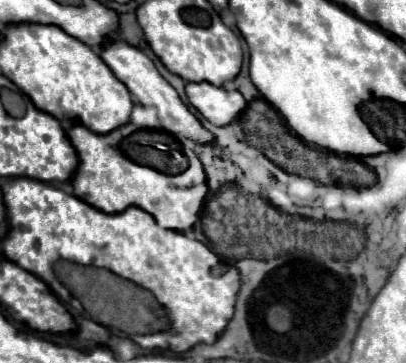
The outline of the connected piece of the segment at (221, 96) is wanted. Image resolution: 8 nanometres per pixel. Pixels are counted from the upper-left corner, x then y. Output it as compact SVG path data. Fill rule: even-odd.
M187 83L189 103L213 125L233 123L247 107L245 97L237 89L215 87L211 83Z

